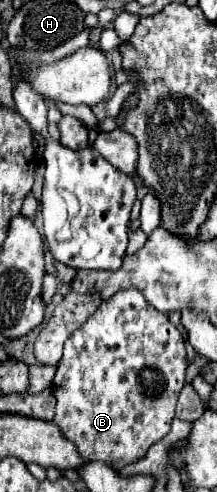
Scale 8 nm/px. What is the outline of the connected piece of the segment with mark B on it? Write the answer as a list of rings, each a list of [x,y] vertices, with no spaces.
[[[126,289],[126,291],[120,291],[116,293],[114,297],[110,297],[108,301],[104,301],[96,313],[86,321],[84,327],[80,327],[64,345],[64,355],[58,363],[58,371],[56,371],[56,377],[54,377],[54,383],[52,383],[52,393],[56,395],[56,415],[54,415],[54,423],[58,425],[60,433],[64,439],[72,441],[76,451],[80,453],[80,457],[84,461],[104,461],[106,465],[112,465],[112,469],[120,469],[120,467],[126,467],[128,463],[134,463],[138,461],[140,457],[146,455],[146,451],[150,449],[152,443],[160,441],[168,431],[170,431],[170,423],[174,419],[174,405],[176,405],[176,399],[178,399],[178,393],[182,391],[184,387],[184,375],[186,375],[186,347],[184,347],[184,335],[168,321],[168,317],[156,309],[152,309],[152,305],[148,305],[148,301],[144,299],[144,295],[136,289]]]

